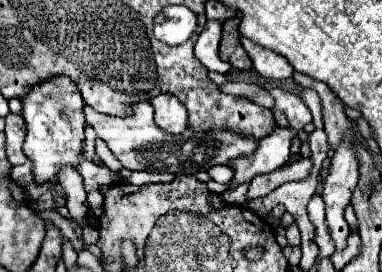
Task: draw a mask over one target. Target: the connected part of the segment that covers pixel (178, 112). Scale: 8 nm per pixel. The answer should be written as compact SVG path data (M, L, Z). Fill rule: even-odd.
M161 93L151 99L151 105L155 107L155 121L161 129L169 129L169 133L181 133L181 129L185 129L187 109L175 95Z

